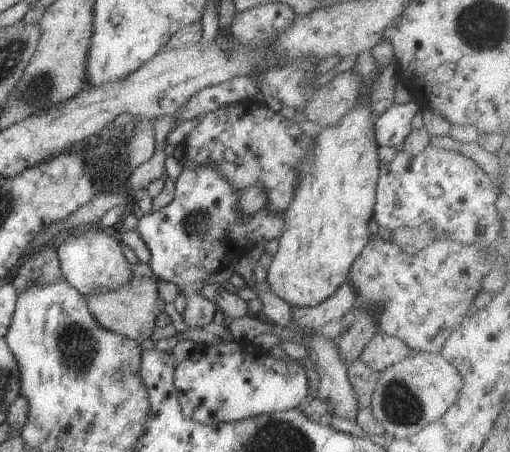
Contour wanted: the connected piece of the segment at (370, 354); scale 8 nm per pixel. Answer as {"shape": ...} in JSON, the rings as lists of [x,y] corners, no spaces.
{"shape":[[[377,332],[362,351],[359,360],[372,370],[381,373],[413,354],[414,350],[399,338]]]}

